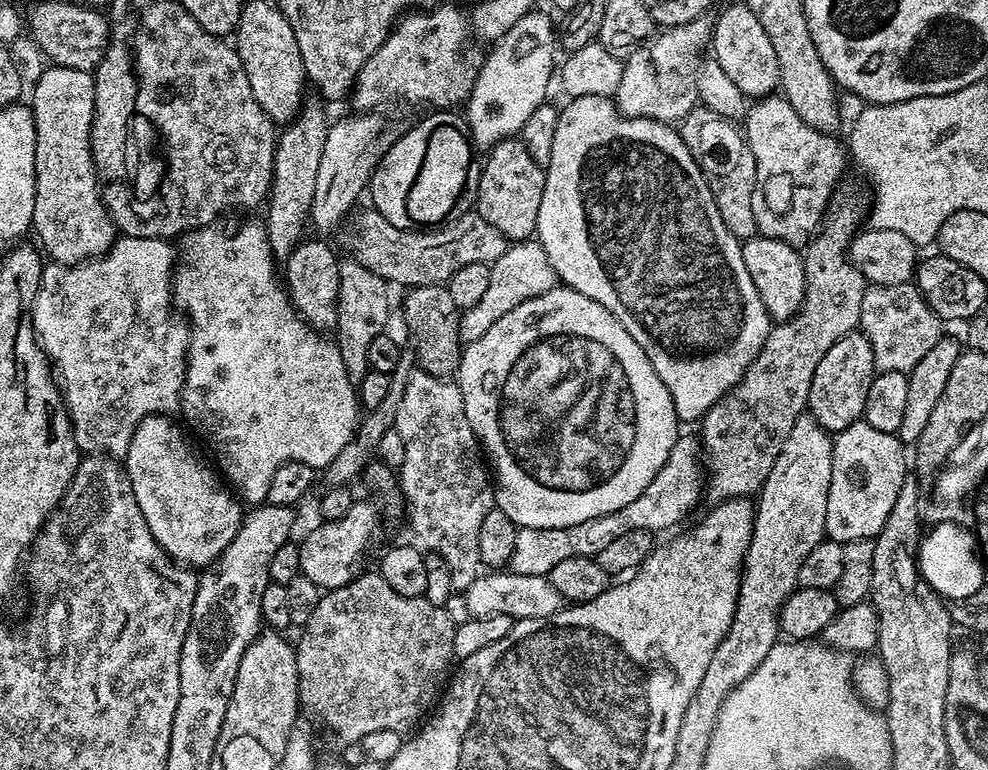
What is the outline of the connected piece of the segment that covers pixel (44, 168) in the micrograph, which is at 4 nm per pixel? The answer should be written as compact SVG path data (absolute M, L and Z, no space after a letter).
M48 66L48 69L36 80L36 85L32 88L32 100L30 107L34 114L34 126L36 127L36 149L34 150L34 166L36 167L36 193L34 194L34 218L32 228L34 236L40 239L39 247L46 253L47 259L57 264L67 264L75 266L90 260L97 259L104 255L118 239L118 229L116 223L112 221L112 215L108 212L108 207L104 204L102 195L102 185L96 174L96 163L92 157L92 119L96 114L96 78L92 72L83 72L73 68L57 68Z

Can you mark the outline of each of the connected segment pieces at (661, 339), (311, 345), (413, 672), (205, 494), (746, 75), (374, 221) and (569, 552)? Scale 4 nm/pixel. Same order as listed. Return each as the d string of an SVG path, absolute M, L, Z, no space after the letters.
M599 94L578 96L567 102L568 105L560 108L558 131L554 134L554 150L550 150L550 162L544 173L542 206L538 206L535 239L546 250L546 258L550 258L557 277L575 292L586 294L586 298L594 298L594 302L606 306L606 310L610 310L614 318L618 318L618 322L626 326L626 334L630 334L630 338L634 338L634 342L642 346L646 358L650 358L650 366L654 366L658 378L662 378L662 382L666 382L666 390L670 390L677 417L684 422L703 421L705 414L719 404L725 394L739 382L752 359L762 350L768 333L774 327L766 306L762 306L758 290L754 290L750 270L746 270L741 241L730 234L730 230L726 230L698 162L694 162L679 131L671 123L651 120L645 116L626 116L616 107L615 99Z
M263 223L244 224L237 232L215 232L212 226L197 228L179 241L184 251L184 268L177 267L172 277L172 298L177 309L184 308L187 323L190 325L188 338L188 362L184 369L184 389L180 392L179 411L188 419L187 427L197 432L204 439L206 447L212 451L211 459L215 467L222 473L223 479L230 485L231 491L245 505L259 506L265 503L270 490L270 478L274 478L274 470L286 462L306 462L306 466L324 470L334 458L342 453L344 447L351 443L357 433L358 388L346 374L346 365L342 363L342 354L338 350L335 339L321 334L309 321L297 312L292 305L291 295L275 276L277 261L271 246L268 245L268 230Z
M376 570L366 573L365 576L363 574L357 575L346 586L325 591L321 595L318 604L314 606L314 612L310 614L310 620L306 622L299 633L301 634L300 644L295 645L301 709L305 713L309 712L310 715L317 716L338 739L345 740L346 743L352 744L352 746L359 745L360 740L366 738L366 734L374 734L374 730L394 730L404 734L407 733L407 728L413 727L412 729L415 729L429 715L433 705L437 703L438 697L449 679L450 669L454 664L452 651L454 650L454 630L457 621L452 620L452 616L448 611L447 607L432 605L424 596L406 598L402 594L397 594L387 584L386 578L382 578L379 571Z
M167 415L147 416L134 430L128 453L122 457L122 463L128 474L128 481L132 484L134 498L138 498L142 518L146 518L160 547L172 557L173 561L191 566L196 570L204 570L215 565L228 543L234 538L234 534L240 528L242 511L240 512L241 505L237 497L229 491L225 481L217 475L213 465L207 459L204 461L192 449L191 442L184 437L185 429L181 428Z
M747 3L736 4L729 12L724 12L719 19L715 19L710 52L744 96L763 98L777 91L780 82L778 54L774 54L774 46L766 35L762 22L758 22L758 14L754 14Z
M375 210L360 212L352 224L351 255L359 264L378 274L389 285L405 284L405 289L443 285L462 266L491 264L506 254L510 241L504 237L479 212L469 210L460 217L449 219L443 226L427 230L399 228L394 222L386 222Z
M684 434L677 439L674 450L670 450L670 458L662 466L662 470L658 470L650 486L646 486L643 494L634 498L630 506L622 506L622 510L614 510L610 514L590 518L586 522L578 522L578 526L520 528L516 534L511 571L518 574L547 576L550 570L554 570L554 566L558 566L558 562L563 562L566 558L575 556L594 558L609 542L614 542L614 538L630 534L630 530L646 530L659 534L663 528L674 527L687 512L694 511L700 496L702 500L702 464L698 459L698 444Z

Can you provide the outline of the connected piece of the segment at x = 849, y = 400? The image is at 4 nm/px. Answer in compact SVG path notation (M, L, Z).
M847 332L842 338L838 338L838 342L834 342L834 346L830 346L830 350L826 350L822 362L818 362L818 370L814 370L814 382L810 382L807 415L813 416L829 434L861 423L866 410L866 394L877 371L872 347L863 332Z

